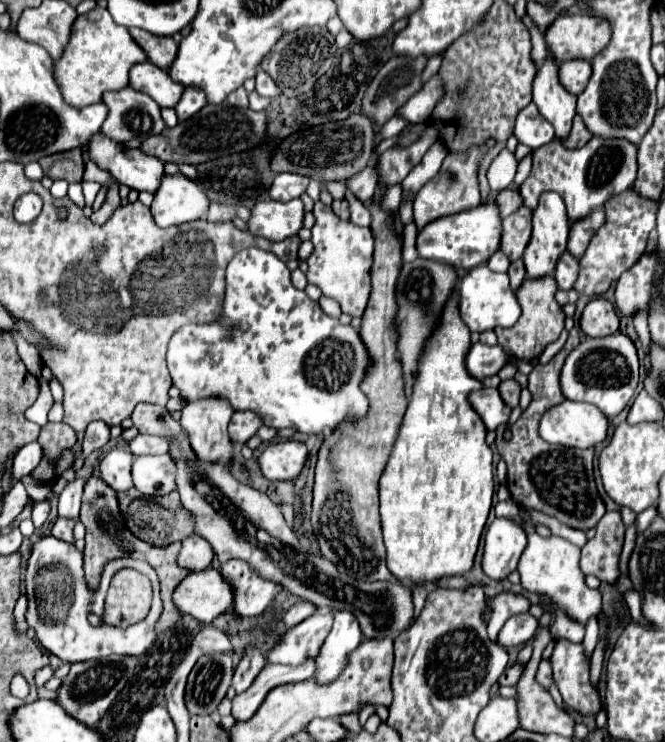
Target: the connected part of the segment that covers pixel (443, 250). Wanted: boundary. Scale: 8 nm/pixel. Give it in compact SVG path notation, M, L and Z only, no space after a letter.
M486 200L478 204L476 208L462 210L458 214L438 218L430 224L426 224L418 232L418 254L422 258L440 260L446 264L452 264L458 270L472 270L484 262L488 262L490 254L494 254L500 248L502 238L502 218L498 204L494 200Z

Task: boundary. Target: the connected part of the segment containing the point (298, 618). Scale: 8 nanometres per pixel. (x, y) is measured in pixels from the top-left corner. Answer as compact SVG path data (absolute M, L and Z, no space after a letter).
M300 600L300 602L296 602L296 604L286 612L286 616L284 616L284 626L286 626L286 628L292 628L292 626L300 624L306 616L310 616L310 614L314 614L314 612L316 612L316 606L314 606L312 602Z

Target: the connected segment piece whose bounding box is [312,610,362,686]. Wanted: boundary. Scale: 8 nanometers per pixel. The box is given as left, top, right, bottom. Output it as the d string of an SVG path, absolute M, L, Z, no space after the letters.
M348 610L334 612L334 626L316 656L316 670L312 678L322 686L334 682L346 668L348 656L358 648L360 640L362 632L354 614Z

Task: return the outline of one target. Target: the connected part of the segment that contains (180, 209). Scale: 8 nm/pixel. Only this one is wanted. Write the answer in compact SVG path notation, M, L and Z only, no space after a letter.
M166 174L160 188L154 192L154 202L150 210L154 222L160 228L168 228L206 218L208 206L210 200L196 182L192 182L184 174Z

